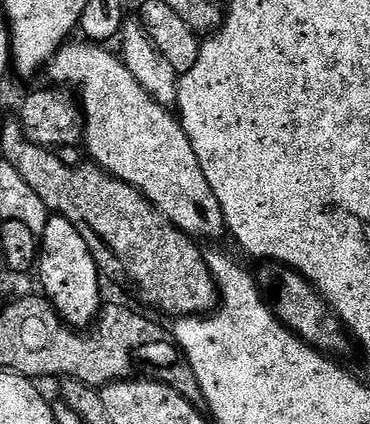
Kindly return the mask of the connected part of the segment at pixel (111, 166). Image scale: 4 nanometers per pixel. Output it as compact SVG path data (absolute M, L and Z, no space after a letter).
M75 42L61 46L60 51L48 63L46 75L52 81L49 83L60 88L80 86L78 101L84 115L82 142L84 146L88 145L87 157L101 170L107 170L113 178L121 178L123 182L139 190L163 218L174 223L185 234L201 234L204 238L225 237L224 207L220 205L218 196L214 196L214 188L210 188L210 180L206 180L206 172L202 172L202 164L198 164L198 156L194 156L194 148L177 115L171 109L156 103L146 89L139 86L115 53L112 55L108 48L100 44Z

